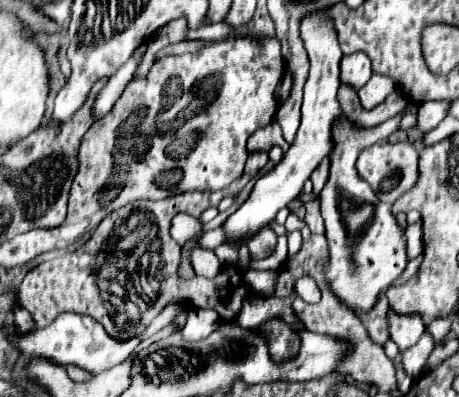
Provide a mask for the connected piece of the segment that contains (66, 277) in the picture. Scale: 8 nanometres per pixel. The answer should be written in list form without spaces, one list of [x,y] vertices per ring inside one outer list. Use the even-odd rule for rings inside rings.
[[[102,222],[98,226],[98,230],[92,234],[92,238],[76,252],[64,254],[56,260],[42,262],[42,264],[34,266],[32,270],[28,270],[28,274],[24,276],[24,280],[18,288],[18,300],[30,312],[36,328],[46,328],[60,312],[82,312],[82,314],[94,316],[100,324],[104,324],[104,328],[110,334],[114,334],[114,330],[116,330],[114,316],[110,316],[106,312],[100,288],[96,284],[96,260],[102,252],[102,246],[106,244],[106,240],[110,236],[110,230],[112,230],[112,226],[108,226],[108,222]]]

